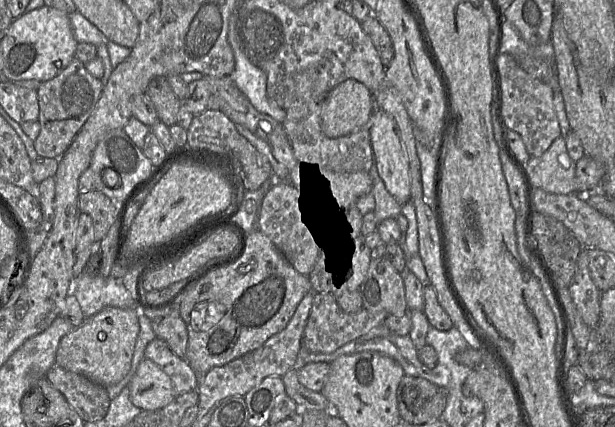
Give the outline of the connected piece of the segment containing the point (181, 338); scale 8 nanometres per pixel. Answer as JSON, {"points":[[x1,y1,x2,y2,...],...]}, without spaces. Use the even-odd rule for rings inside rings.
{"points":[[180,316,154,318,151,321,151,326,157,338,165,341,176,356,185,359,188,331]]}

